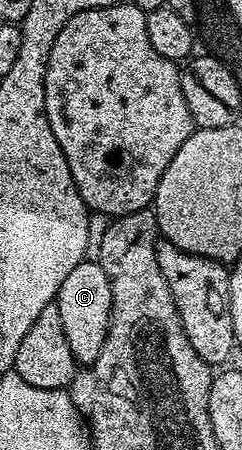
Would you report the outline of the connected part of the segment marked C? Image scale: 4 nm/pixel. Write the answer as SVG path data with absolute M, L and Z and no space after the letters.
M84 260L64 276L64 284L60 284L56 305L60 312L60 324L64 324L64 340L68 340L68 348L72 348L72 356L79 367L93 367L100 356L100 348L104 348L104 336L108 336L110 313L112 312L112 284L108 284L108 276L97 261Z

